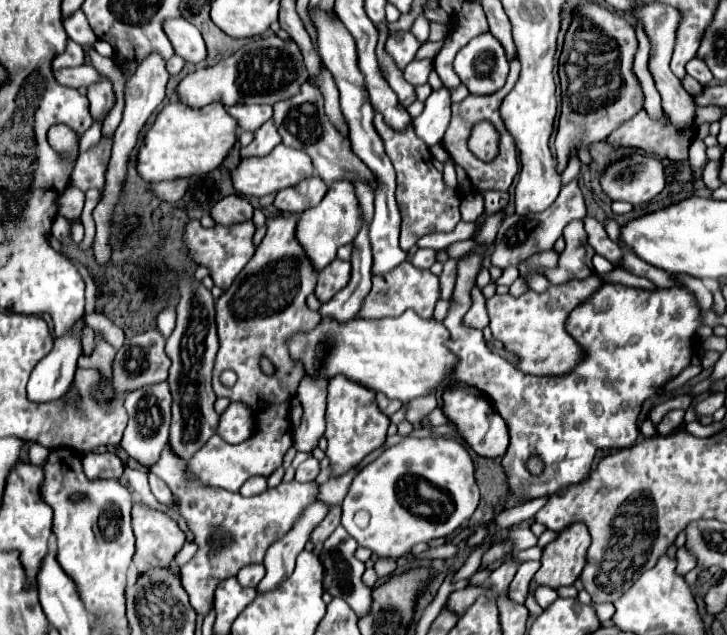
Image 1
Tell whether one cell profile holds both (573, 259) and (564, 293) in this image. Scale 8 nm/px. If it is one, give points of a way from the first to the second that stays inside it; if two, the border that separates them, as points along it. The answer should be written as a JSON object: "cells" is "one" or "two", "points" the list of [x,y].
{"cells":"two","points":[[552,285],[570,282],[571,279],[588,278],[588,276],[592,276],[592,274],[595,273]]}

